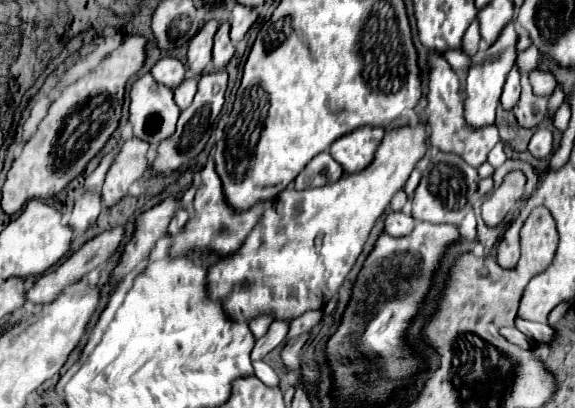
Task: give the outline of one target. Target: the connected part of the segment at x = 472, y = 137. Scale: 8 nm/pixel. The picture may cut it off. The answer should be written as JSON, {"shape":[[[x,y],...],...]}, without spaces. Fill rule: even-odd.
{"shape":[[[430,52],[428,54],[428,66],[430,66],[430,72],[428,72],[428,122],[432,122],[432,128],[430,128],[430,142],[434,146],[438,146],[442,152],[454,152],[458,156],[464,158],[466,164],[470,164],[472,168],[478,168],[480,164],[486,162],[486,156],[488,152],[496,146],[496,142],[500,140],[498,136],[498,128],[496,126],[486,126],[486,128],[480,128],[480,130],[472,130],[462,112],[462,98],[460,98],[460,84],[458,84],[458,76],[450,64],[444,60],[442,54],[436,54],[436,52]]]}

